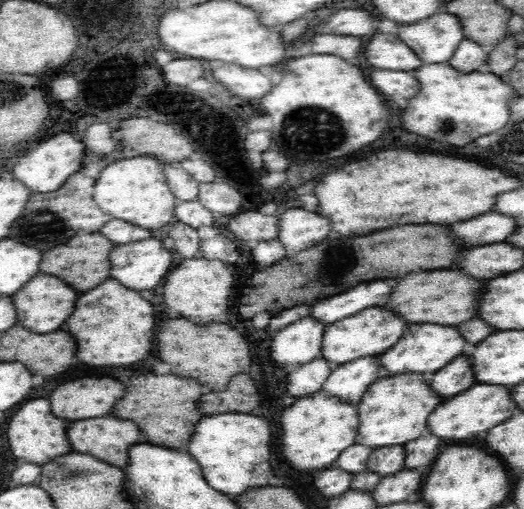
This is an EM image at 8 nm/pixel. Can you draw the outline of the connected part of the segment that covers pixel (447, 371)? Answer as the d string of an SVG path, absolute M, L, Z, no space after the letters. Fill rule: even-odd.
M464 354L454 358L454 362L444 366L442 370L438 370L432 380L432 388L440 396L456 396L458 392L468 390L474 384L476 384L476 376L472 370L470 356Z

